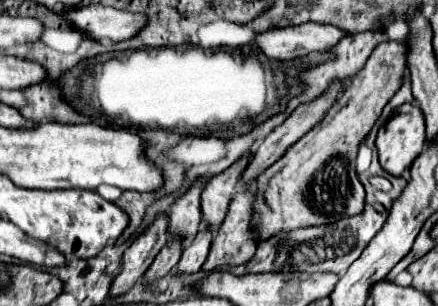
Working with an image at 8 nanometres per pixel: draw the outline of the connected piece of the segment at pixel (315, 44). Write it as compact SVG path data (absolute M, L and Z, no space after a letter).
M306 22L300 26L272 28L260 32L254 36L252 44L256 44L272 60L292 60L314 50L326 52L342 36L344 32L334 26L320 26L316 22Z

